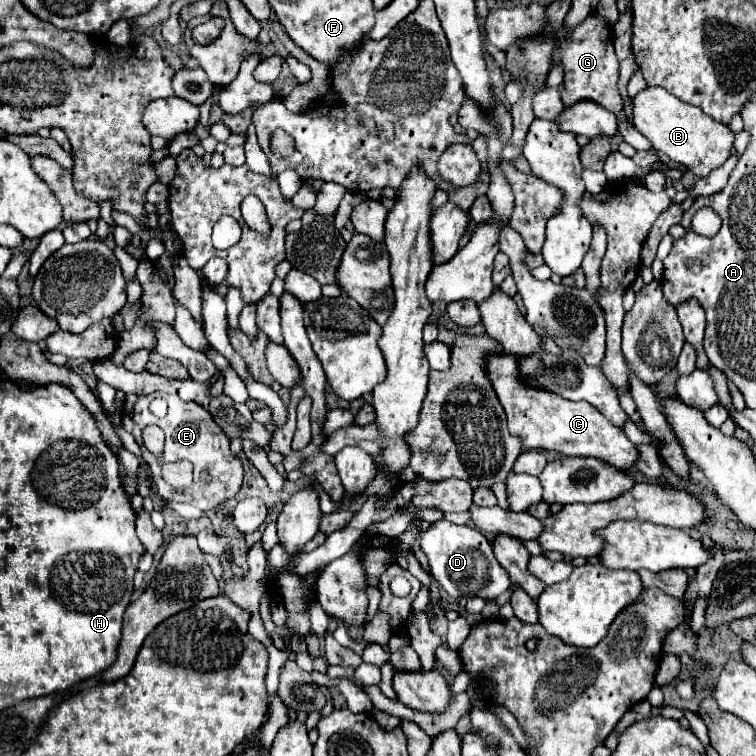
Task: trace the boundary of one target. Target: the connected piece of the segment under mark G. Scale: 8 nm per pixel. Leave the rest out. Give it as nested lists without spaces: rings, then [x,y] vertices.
[[[595,12],[589,14],[569,38],[565,38],[563,32],[559,32],[553,52],[553,64],[561,64],[565,78],[563,78],[563,92],[561,100],[565,106],[571,106],[579,100],[591,100],[607,108],[609,112],[621,112],[623,100],[617,90],[617,76],[619,76],[619,62],[613,50],[611,40],[611,26],[597,16]]]

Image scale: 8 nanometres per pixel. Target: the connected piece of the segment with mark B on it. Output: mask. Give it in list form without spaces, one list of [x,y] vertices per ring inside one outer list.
[[[649,86],[641,90],[637,96],[633,96],[631,102],[633,102],[631,124],[653,144],[653,148],[661,156],[677,164],[683,164],[697,178],[707,176],[711,170],[719,168],[727,160],[733,148],[735,134],[729,132],[725,124],[719,124],[711,116],[707,116],[701,108],[681,102],[663,88],[649,88]]]

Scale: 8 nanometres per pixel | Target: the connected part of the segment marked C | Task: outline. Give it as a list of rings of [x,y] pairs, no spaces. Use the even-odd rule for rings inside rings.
[[[493,352],[485,358],[485,372],[489,372],[489,382],[501,400],[501,406],[507,414],[509,432],[521,440],[525,448],[541,448],[553,450],[565,456],[593,456],[605,460],[617,470],[627,470],[637,460],[637,448],[625,432],[615,428],[593,408],[589,402],[571,402],[553,394],[545,388],[537,388],[527,384],[519,376],[519,358],[505,352]]]

